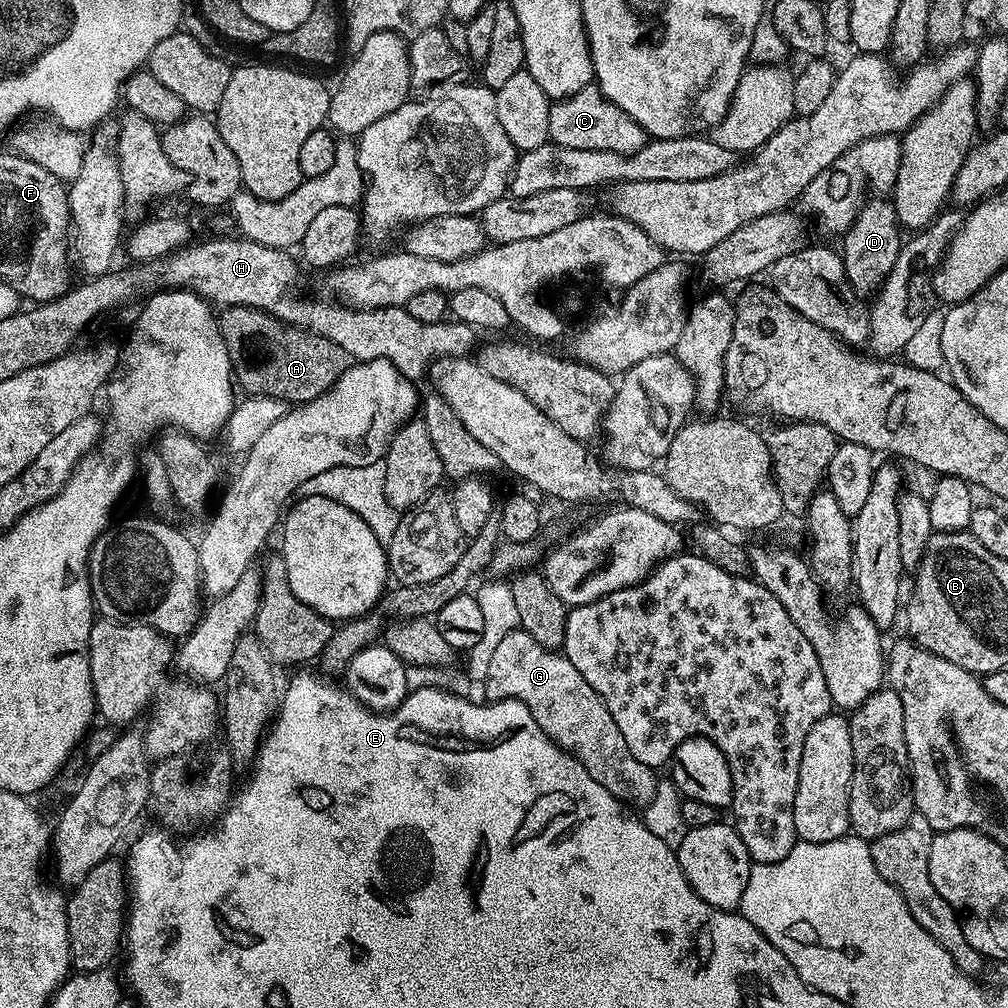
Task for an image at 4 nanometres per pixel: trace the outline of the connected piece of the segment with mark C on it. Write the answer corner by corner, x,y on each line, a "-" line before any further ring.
595,83
588,84
570,98
550,103
548,138
553,144
570,146
574,150
610,150
618,154
634,154
646,143
642,126
611,104

